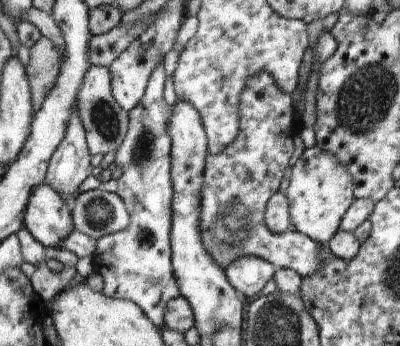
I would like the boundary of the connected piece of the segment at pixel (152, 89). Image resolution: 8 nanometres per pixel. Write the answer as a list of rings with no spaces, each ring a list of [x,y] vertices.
[[[159,63],[148,80],[143,98],[139,104],[128,112],[128,132],[124,142],[116,150],[115,164],[121,166],[123,173],[117,179],[117,196],[124,202],[130,216],[129,224],[118,233],[102,236],[96,240],[96,249],[92,254],[95,272],[104,280],[102,292],[111,298],[125,299],[140,305],[148,319],[157,325],[164,326],[164,316],[170,301],[181,295],[171,266],[171,249],[169,230],[171,228],[171,137],[167,132],[167,123],[172,113],[172,106],[163,102],[163,64]]]

